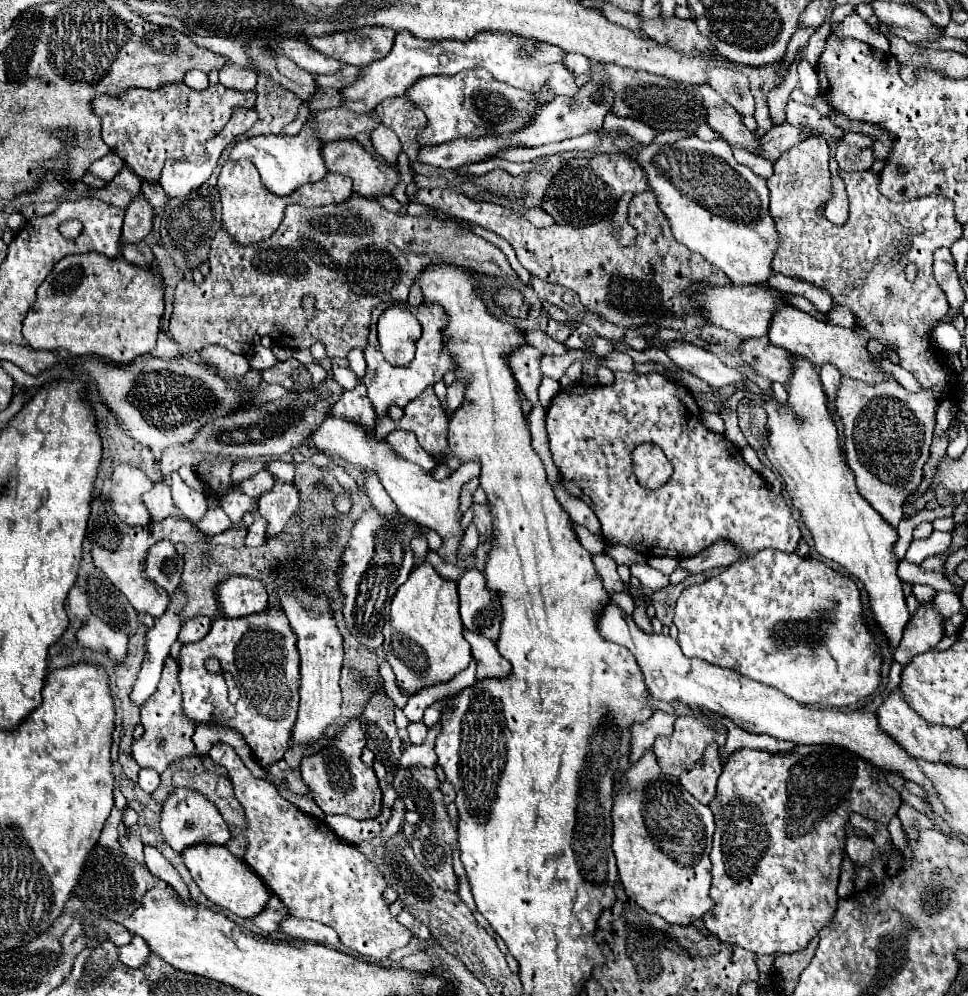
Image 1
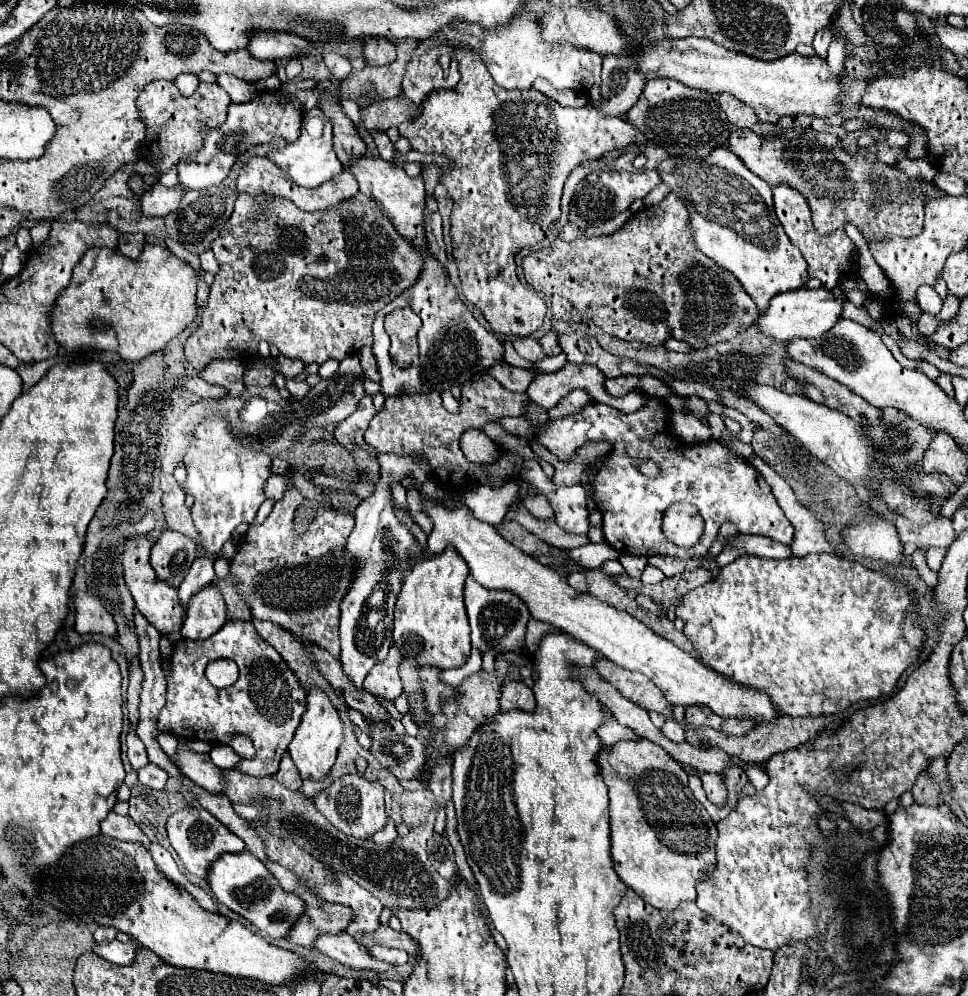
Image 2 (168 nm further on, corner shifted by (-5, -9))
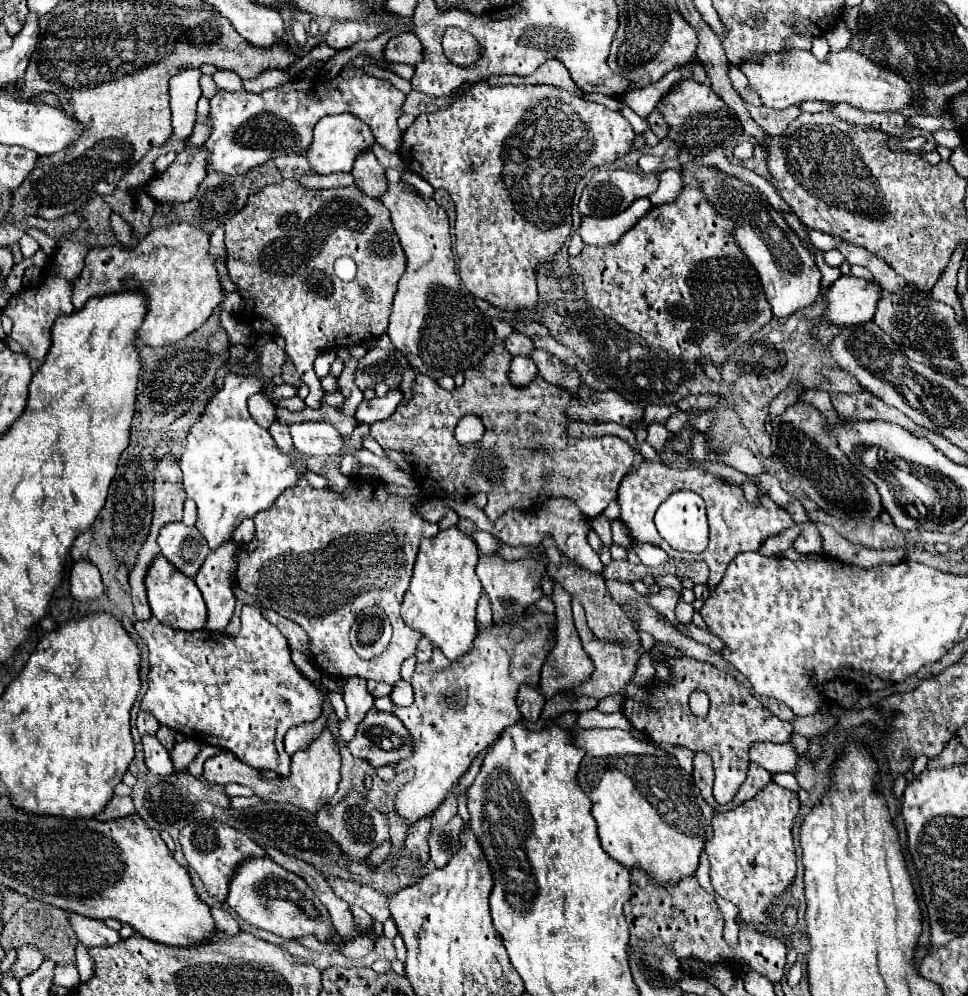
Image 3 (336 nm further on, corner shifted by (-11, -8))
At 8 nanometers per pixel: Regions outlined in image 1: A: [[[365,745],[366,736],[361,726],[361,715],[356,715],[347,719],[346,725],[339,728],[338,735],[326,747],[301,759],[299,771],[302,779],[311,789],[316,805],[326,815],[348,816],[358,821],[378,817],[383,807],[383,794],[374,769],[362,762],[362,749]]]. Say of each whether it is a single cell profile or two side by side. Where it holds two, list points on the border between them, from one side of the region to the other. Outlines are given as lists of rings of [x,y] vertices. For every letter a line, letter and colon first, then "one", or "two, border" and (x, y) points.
A: one

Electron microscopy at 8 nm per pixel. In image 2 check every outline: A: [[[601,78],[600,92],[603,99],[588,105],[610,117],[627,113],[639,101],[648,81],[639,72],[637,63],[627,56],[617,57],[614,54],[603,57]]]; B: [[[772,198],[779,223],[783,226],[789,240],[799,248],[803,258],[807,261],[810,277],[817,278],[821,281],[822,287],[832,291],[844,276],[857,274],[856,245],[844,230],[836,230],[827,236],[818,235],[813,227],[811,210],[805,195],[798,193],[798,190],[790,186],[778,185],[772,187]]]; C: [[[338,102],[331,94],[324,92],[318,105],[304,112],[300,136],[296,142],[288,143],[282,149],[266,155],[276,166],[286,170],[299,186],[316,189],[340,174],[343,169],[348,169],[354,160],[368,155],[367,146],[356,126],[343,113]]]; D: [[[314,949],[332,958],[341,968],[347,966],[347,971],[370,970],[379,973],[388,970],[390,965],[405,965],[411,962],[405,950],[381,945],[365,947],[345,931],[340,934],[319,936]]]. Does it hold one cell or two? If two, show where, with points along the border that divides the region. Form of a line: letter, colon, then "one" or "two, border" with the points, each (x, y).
A: one
B: one
C: two, border (318, 105), (331, 123), (333, 150), (344, 168)
D: two, border (366, 947), (373, 956), (389, 965)

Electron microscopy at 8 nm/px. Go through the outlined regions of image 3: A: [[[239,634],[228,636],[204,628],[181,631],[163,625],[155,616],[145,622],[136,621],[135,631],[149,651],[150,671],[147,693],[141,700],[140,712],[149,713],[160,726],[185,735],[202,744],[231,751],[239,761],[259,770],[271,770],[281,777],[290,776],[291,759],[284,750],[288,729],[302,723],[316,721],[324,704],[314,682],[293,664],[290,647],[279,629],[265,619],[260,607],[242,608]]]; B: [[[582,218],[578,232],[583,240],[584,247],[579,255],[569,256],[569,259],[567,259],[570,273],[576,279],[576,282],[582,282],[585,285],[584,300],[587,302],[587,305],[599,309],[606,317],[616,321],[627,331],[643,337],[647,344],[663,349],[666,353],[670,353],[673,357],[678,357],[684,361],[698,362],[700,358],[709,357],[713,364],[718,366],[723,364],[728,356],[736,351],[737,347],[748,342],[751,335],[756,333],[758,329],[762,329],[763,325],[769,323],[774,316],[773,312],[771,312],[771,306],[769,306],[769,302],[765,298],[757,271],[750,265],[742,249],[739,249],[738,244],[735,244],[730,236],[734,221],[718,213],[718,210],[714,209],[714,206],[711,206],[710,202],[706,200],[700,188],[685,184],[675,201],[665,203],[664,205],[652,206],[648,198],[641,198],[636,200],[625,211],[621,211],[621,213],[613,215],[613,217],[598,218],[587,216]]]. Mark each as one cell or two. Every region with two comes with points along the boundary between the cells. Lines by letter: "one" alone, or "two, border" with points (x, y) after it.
A: one
B: two, border (652, 206), (614, 243), (584, 244)

